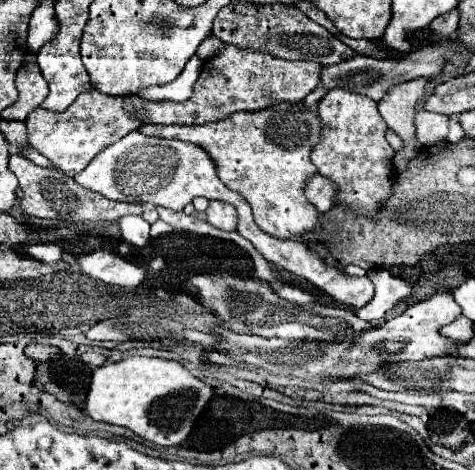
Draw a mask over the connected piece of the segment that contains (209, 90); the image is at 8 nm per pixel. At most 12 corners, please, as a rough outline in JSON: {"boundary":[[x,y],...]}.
{"boundary":[[223,45],[189,103],[85,91],[27,139],[67,175],[145,123],[299,103],[321,65]]}

